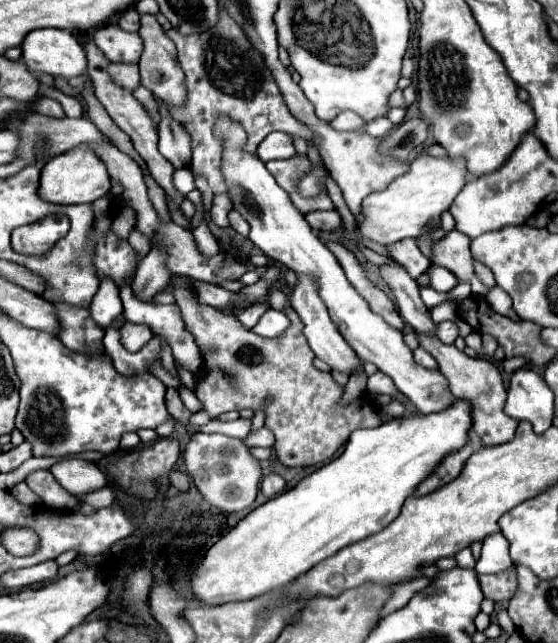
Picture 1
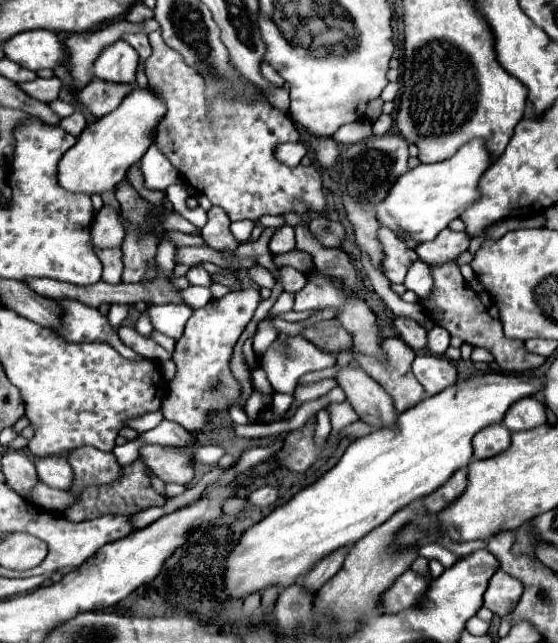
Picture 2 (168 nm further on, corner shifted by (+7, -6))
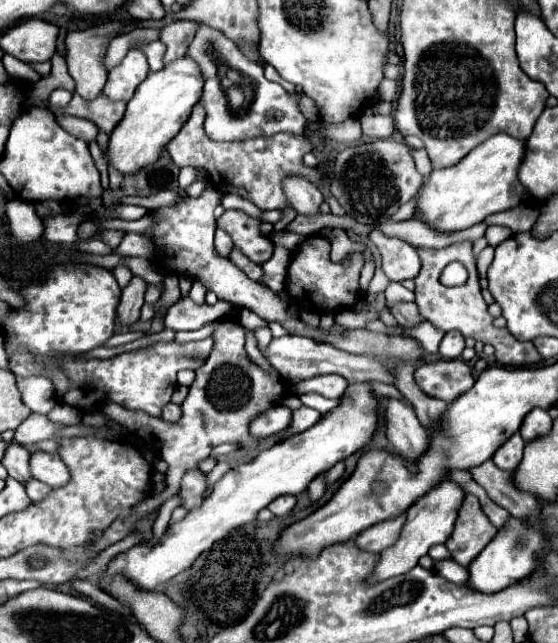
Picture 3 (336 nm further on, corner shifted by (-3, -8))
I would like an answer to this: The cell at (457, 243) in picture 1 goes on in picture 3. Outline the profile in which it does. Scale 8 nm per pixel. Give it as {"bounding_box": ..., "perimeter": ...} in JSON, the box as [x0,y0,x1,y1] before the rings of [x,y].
{"bounding_box":[371,219,488,249],"perimeter":[[[408,219],[408,221],[400,221],[400,223],[386,221],[386,223],[372,223],[371,225],[374,229],[382,231],[384,235],[398,237],[398,239],[410,243],[410,245],[426,247],[426,249],[442,249],[442,247],[448,247],[452,243],[460,243],[460,241],[466,241],[466,239],[476,241],[488,229],[486,223],[478,223],[478,225],[462,229],[462,231],[442,233],[442,231],[426,225],[420,219]]]}

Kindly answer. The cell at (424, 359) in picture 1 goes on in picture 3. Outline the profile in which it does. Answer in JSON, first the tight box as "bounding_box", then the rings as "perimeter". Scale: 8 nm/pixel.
{"bounding_box":[414,359,474,405],"perimeter":[[[462,359],[434,361],[416,369],[414,379],[428,397],[446,401],[448,405],[474,385],[470,367]]]}

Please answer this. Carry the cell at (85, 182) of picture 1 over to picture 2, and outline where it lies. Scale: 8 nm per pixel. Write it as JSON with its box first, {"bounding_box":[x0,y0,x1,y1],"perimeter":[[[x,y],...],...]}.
{"bounding_box":[58,89,164,193],"perimeter":[[[134,89],[118,109],[90,123],[58,163],[58,183],[70,193],[106,193],[124,181],[132,163],[140,161],[156,135],[156,125],[164,117],[164,105],[146,89]]]}

